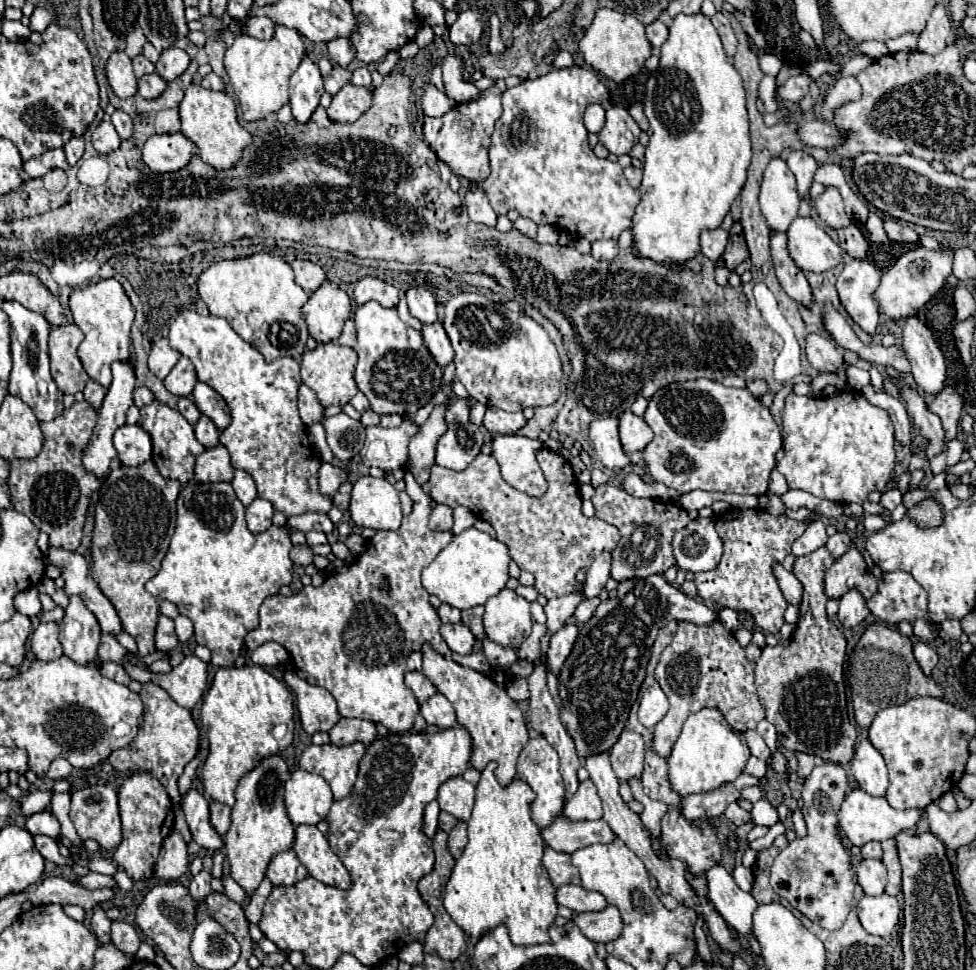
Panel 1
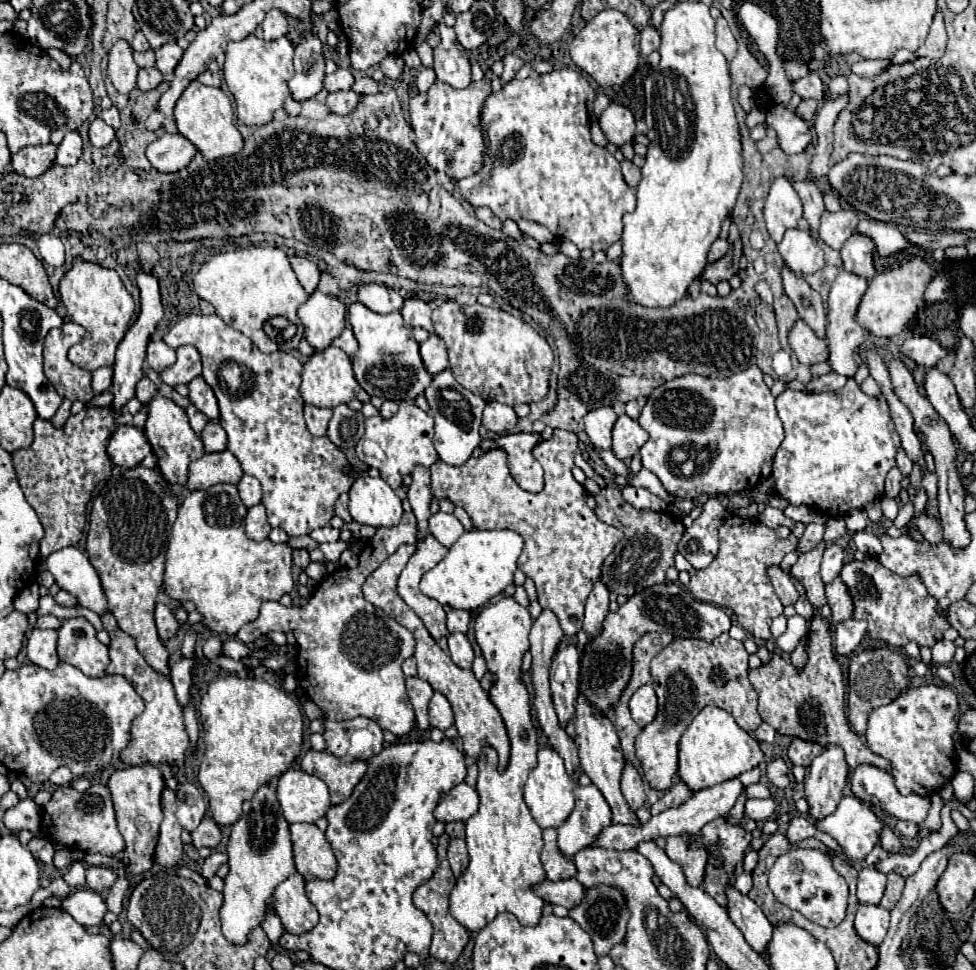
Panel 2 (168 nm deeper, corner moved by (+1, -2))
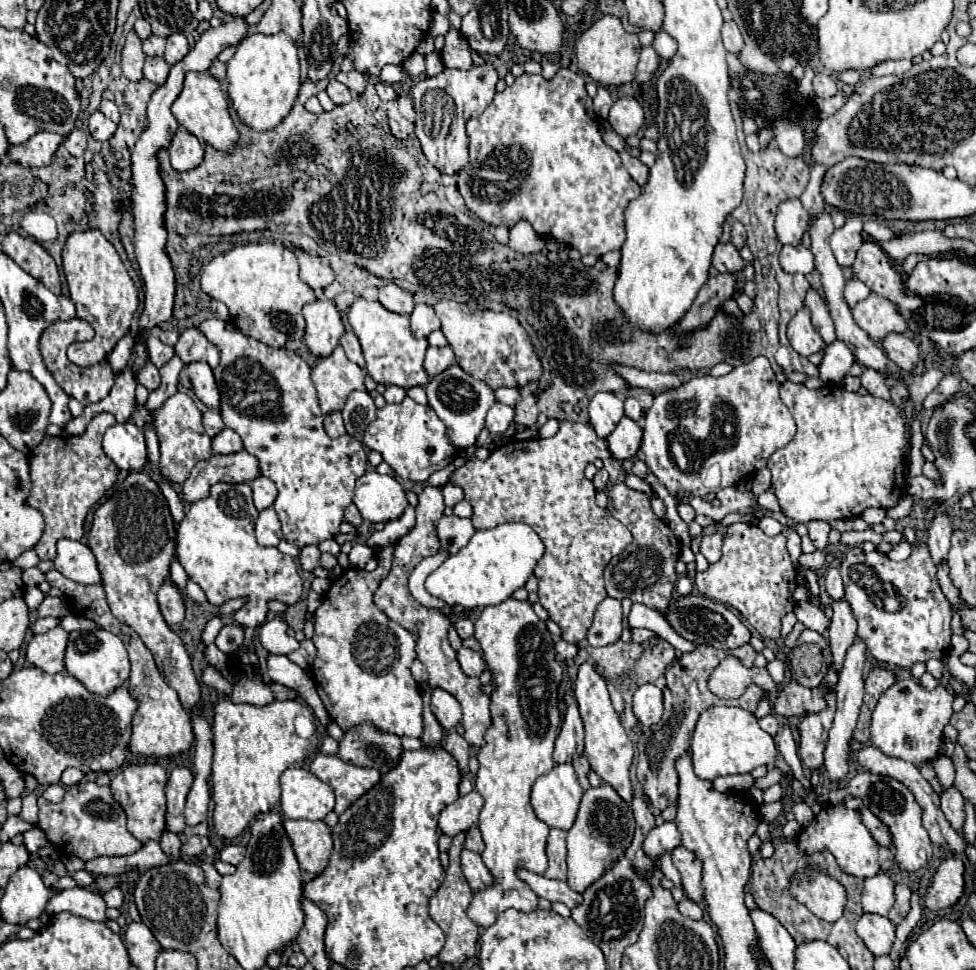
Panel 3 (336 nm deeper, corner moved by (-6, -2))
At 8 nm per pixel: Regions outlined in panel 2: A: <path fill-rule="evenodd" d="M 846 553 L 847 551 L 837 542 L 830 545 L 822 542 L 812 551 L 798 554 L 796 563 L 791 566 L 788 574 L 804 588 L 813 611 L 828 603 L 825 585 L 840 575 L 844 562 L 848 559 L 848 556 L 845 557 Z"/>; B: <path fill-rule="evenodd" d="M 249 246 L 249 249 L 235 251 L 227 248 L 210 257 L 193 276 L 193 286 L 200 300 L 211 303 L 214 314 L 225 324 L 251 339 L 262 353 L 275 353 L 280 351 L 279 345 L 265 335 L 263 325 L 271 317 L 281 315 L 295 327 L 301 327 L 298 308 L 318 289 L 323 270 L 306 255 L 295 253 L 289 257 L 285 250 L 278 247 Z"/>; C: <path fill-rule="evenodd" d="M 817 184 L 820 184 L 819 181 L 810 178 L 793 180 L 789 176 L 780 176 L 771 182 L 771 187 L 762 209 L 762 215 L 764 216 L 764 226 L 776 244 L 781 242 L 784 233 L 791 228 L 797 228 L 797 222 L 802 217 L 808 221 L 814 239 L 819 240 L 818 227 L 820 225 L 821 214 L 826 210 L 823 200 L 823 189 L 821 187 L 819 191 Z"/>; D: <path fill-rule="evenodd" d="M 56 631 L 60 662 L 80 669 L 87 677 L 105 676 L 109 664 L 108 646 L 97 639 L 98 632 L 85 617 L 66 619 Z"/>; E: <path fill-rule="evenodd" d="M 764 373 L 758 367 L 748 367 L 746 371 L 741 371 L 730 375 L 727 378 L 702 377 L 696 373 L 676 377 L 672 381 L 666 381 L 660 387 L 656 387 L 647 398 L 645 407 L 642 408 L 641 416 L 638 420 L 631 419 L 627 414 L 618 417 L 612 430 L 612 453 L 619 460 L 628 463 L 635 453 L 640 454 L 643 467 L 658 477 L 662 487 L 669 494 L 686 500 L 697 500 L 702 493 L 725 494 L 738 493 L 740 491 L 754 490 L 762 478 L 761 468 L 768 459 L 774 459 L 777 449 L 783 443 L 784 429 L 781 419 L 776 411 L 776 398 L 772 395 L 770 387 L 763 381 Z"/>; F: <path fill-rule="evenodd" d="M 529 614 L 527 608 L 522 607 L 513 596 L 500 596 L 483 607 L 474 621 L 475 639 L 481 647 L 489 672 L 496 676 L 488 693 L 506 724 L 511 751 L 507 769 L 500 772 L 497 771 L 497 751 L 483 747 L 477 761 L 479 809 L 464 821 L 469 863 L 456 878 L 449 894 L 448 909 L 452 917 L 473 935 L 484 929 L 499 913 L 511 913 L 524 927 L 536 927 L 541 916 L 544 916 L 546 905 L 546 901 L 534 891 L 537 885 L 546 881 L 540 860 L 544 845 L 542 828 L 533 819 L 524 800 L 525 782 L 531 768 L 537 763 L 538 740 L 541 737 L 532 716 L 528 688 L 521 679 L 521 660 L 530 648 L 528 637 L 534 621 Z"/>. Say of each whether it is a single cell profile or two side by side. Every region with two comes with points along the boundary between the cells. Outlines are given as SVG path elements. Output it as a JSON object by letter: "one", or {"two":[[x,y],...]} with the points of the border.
{"A":{"two":[[826,545],[823,549],[819,567],[821,580],[825,584]]},"B":{"two":[[289,257],[289,264],[294,275],[308,295]]},"C":{"two":[[790,177],[790,183],[802,202],[803,216]]},"D":"one","E":{"two":[[638,420],[638,424],[648,435],[639,451]]},"F":"one"}

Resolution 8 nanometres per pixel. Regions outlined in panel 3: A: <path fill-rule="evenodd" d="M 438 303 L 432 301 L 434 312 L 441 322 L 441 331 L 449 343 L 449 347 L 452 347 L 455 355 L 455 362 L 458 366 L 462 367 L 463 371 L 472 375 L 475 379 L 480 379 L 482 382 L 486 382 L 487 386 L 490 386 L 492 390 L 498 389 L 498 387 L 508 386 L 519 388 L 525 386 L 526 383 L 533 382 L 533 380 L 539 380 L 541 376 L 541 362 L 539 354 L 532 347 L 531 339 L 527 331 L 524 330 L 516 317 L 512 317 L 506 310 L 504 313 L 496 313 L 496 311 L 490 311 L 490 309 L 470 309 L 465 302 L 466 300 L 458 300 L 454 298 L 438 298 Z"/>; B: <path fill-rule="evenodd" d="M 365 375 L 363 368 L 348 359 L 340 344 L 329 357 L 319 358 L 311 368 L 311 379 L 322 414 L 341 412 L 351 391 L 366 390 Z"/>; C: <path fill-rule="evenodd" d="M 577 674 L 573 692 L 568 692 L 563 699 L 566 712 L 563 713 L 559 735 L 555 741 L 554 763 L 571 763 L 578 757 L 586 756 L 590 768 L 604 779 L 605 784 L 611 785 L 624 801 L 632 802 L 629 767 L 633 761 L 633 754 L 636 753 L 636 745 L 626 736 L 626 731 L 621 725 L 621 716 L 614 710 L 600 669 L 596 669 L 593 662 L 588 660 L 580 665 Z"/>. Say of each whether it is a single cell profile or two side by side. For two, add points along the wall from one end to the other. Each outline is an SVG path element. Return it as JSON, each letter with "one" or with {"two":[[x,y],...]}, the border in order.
{"A":"one","B":"one","C":{"two":[[573,692],[572,695],[575,698],[584,731],[583,752],[585,755]]}}

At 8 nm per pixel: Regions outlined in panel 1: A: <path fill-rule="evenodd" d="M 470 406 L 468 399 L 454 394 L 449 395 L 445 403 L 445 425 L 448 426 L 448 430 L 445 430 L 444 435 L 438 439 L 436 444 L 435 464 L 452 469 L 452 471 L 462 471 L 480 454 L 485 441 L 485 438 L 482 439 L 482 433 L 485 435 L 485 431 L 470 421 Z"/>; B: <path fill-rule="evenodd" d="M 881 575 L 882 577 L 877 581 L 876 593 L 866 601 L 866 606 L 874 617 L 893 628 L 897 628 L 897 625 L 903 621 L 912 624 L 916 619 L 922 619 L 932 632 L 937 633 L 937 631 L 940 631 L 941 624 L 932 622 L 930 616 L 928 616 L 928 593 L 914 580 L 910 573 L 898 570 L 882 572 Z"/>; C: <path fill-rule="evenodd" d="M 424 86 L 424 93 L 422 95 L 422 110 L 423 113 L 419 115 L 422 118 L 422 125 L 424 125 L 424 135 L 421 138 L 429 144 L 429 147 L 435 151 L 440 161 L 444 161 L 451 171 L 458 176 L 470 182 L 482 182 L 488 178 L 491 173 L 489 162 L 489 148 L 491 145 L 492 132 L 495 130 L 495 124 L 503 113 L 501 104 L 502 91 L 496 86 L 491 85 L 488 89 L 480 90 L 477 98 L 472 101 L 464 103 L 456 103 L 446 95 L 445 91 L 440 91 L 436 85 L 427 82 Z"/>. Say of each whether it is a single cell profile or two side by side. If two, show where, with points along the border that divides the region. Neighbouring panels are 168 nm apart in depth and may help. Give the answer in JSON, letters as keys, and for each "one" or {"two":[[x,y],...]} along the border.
{"A":"one","B":"one","C":{"two":[[457,104],[439,116],[430,116],[422,113]]}}

